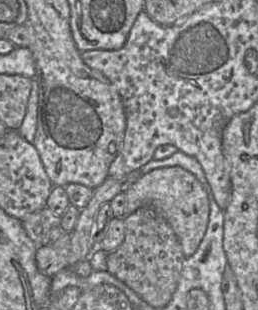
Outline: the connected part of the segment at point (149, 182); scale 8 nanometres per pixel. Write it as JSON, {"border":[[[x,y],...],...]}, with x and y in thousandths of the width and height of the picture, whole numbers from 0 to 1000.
{"border":[[[698,535],[609,542],[550,565],[481,623],[481,697],[512,690],[550,665],[597,671],[671,739],[713,826],[725,832],[760,813],[802,739],[814,665],[806,629],[752,561]]]}

